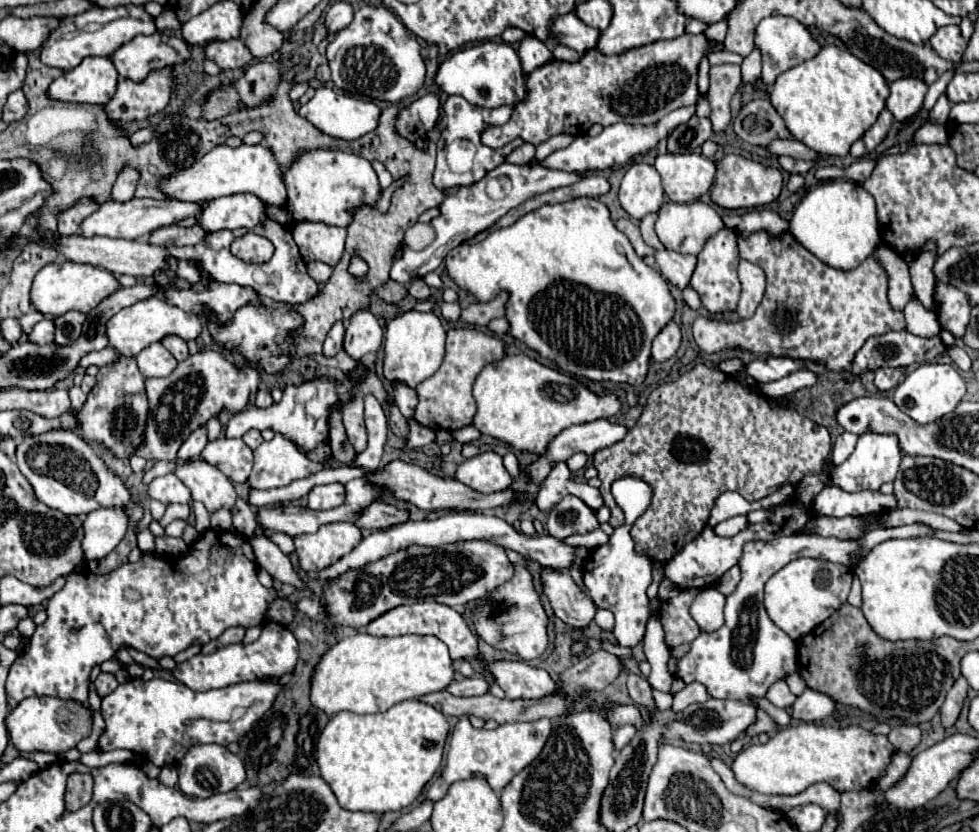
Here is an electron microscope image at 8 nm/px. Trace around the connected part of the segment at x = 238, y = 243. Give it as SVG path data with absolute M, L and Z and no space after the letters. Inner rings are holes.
M245 233L231 243L231 253L245 263L265 263L271 259L273 251L271 241L263 241L263 237L255 233Z

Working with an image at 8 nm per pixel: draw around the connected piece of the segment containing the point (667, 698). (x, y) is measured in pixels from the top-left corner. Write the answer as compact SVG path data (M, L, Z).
M652 688L653 699L655 699L655 709L657 711L667 711L671 709L671 695L669 693L661 693Z

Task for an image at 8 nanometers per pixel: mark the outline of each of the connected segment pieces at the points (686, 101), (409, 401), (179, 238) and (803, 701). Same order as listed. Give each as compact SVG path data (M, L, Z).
M685 33L677 39L649 43L613 57L601 55L593 49L577 63L545 63L529 75L529 95L525 95L525 103L517 103L507 123L487 127L481 133L481 141L487 147L499 149L515 137L539 145L559 133L585 135L593 123L601 123L603 127L621 121L629 125L653 125L679 107L695 105L699 97L697 65L707 51L715 49L723 49L723 45L715 43L707 47L703 35Z
M393 381L393 397L395 397L395 403L399 407L399 411L405 415L405 417L411 417L413 415L413 409L417 405L417 395L415 391L405 385L405 383L399 383L399 381Z
M195 223L193 227L179 227L179 225L169 225L169 227L161 227L157 231L153 231L149 235L149 243L151 245L161 245L161 247L185 247L185 245L195 245L201 243L201 239L209 235L209 231L205 231L199 223Z
M805 689L805 693L795 699L791 717L811 723L811 721L823 721L833 711L835 711L835 703L831 697L813 689Z

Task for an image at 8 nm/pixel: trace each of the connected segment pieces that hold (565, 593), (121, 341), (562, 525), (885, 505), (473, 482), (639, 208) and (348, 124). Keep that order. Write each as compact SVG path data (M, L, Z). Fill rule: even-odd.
M541 569L541 587L547 595L555 617L573 627L583 627L595 617L595 603L577 587L569 573Z
M149 297L141 303L133 303L133 307L121 309L117 315L113 315L113 319L109 319L105 327L109 345L113 345L113 349L117 349L119 355L135 357L143 347L161 341L165 335L179 335L185 341L197 339L201 333L201 319L195 313L187 313L179 307L167 305L159 297Z
M575 495L563 497L553 507L553 511L549 511L547 525L545 525L549 535L557 539L565 539L575 533L589 533L597 527L599 523L595 519L595 513Z
M827 485L815 497L815 513L817 515L869 515L869 513L883 513L887 509L897 507L893 495L881 495L879 491L855 491L847 493L839 487Z
M489 451L489 453L479 453L467 461L463 461L457 469L455 475L461 483L469 485L471 489L479 493L495 493L503 491L511 485L511 475L503 467L501 455Z
M647 163L631 165L621 181L619 203L633 219L659 211L663 205L663 187L657 169Z
M319 87L315 91L315 97L299 107L299 115L305 117L309 123L313 123L319 131L337 137L337 139L359 139L365 133L373 131L377 127L377 119L379 119L379 107L371 101L361 101L349 95L343 95L341 91L335 91L331 87Z

